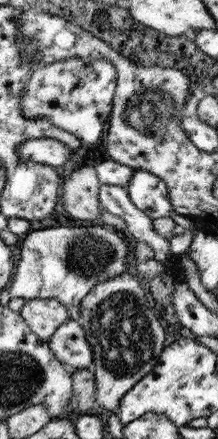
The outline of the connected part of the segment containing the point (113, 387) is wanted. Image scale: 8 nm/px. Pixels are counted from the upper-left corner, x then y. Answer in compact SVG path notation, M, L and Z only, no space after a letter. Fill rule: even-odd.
M122 273L94 285L80 303L80 325L92 351L90 370L95 381L94 412L103 418L117 413L120 397L156 366L164 347L164 331L148 307L145 294L136 277Z

